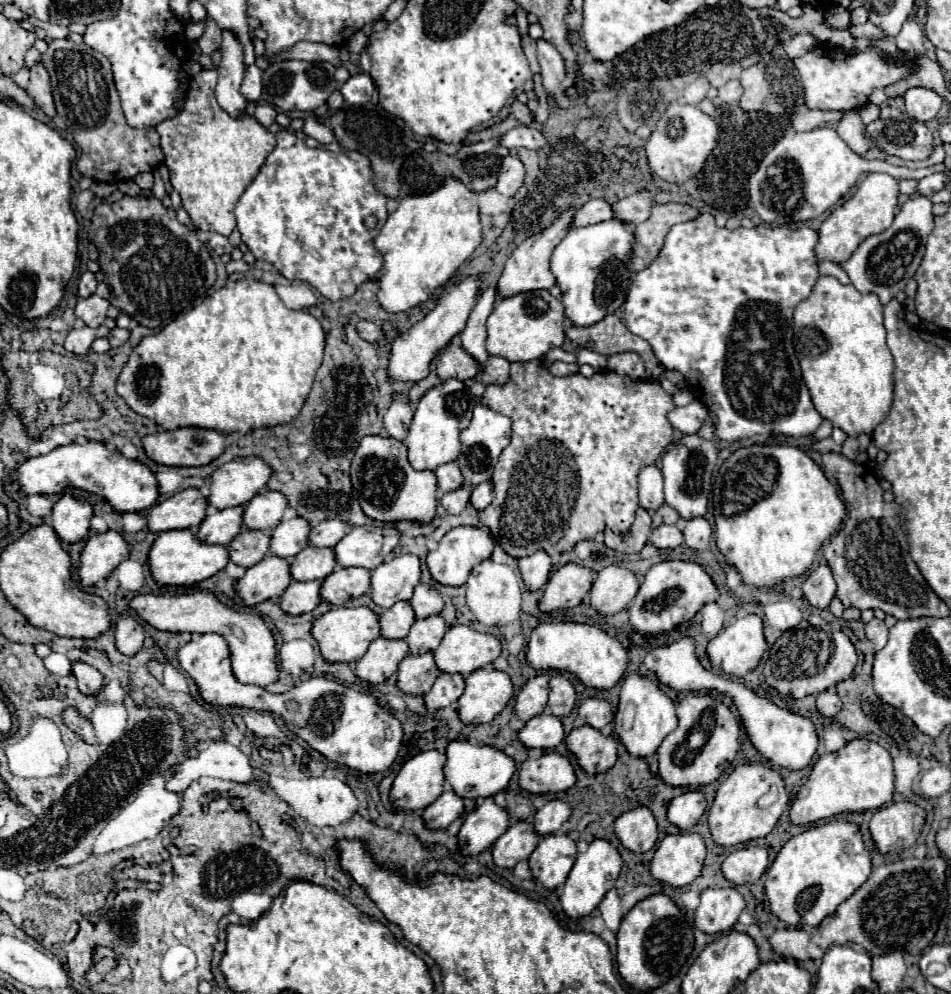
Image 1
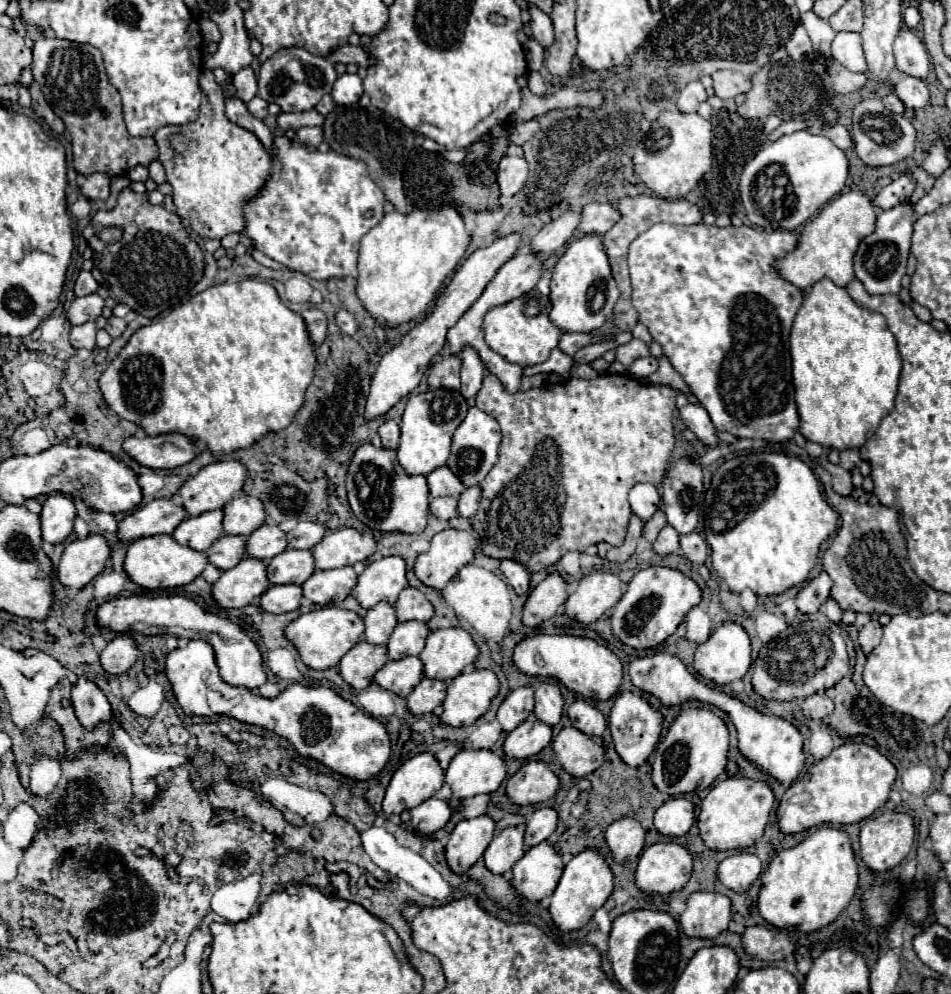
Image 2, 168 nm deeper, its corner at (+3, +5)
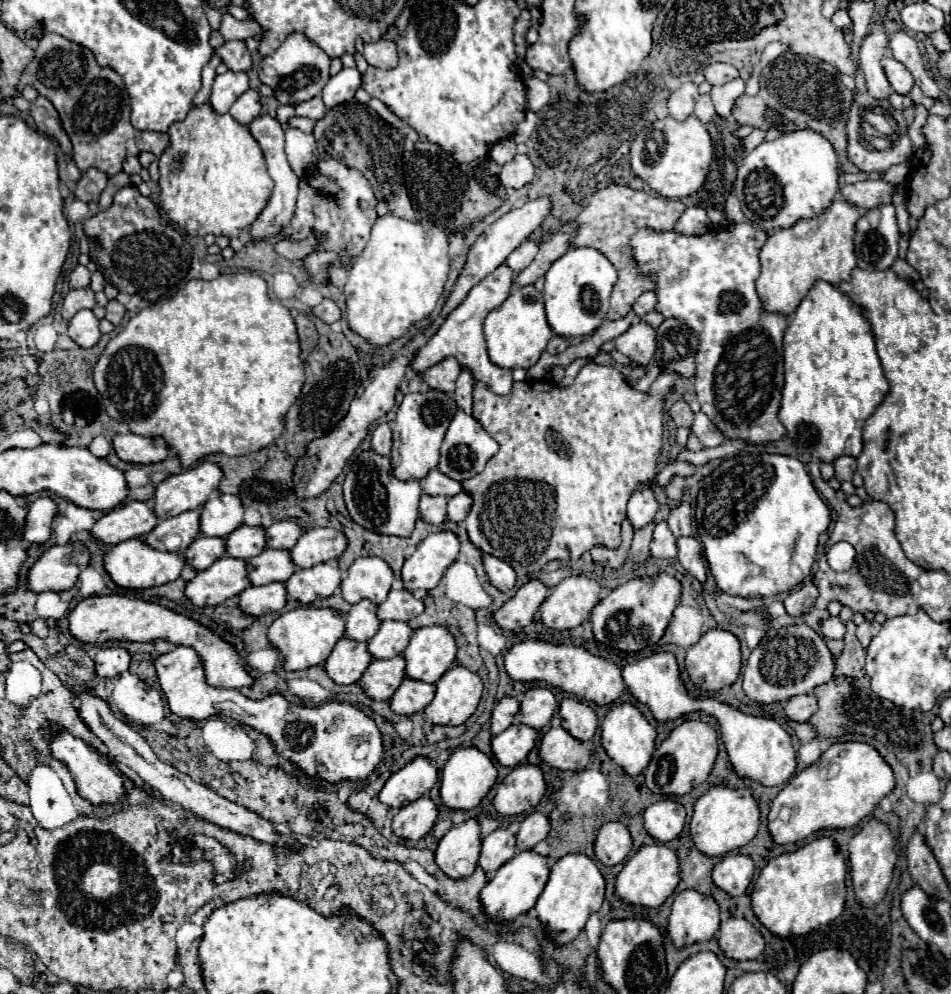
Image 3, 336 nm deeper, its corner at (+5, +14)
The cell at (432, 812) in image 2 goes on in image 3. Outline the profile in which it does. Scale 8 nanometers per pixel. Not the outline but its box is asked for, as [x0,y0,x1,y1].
[391,796,437,840]

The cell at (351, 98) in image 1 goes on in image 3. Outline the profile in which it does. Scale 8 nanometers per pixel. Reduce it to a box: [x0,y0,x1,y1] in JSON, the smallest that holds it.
[321,68,361,110]

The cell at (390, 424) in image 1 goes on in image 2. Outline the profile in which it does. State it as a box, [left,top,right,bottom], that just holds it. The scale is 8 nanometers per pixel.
[379,419,399,449]

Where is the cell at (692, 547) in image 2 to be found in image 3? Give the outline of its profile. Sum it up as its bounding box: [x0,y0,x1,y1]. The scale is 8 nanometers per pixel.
[677,536,707,582]

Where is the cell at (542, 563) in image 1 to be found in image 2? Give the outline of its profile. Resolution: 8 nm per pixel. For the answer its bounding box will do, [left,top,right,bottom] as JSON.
[501,559,531,595]

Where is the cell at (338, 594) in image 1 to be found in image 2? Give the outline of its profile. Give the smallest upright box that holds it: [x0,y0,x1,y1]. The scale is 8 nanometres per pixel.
[303,567,357,607]

